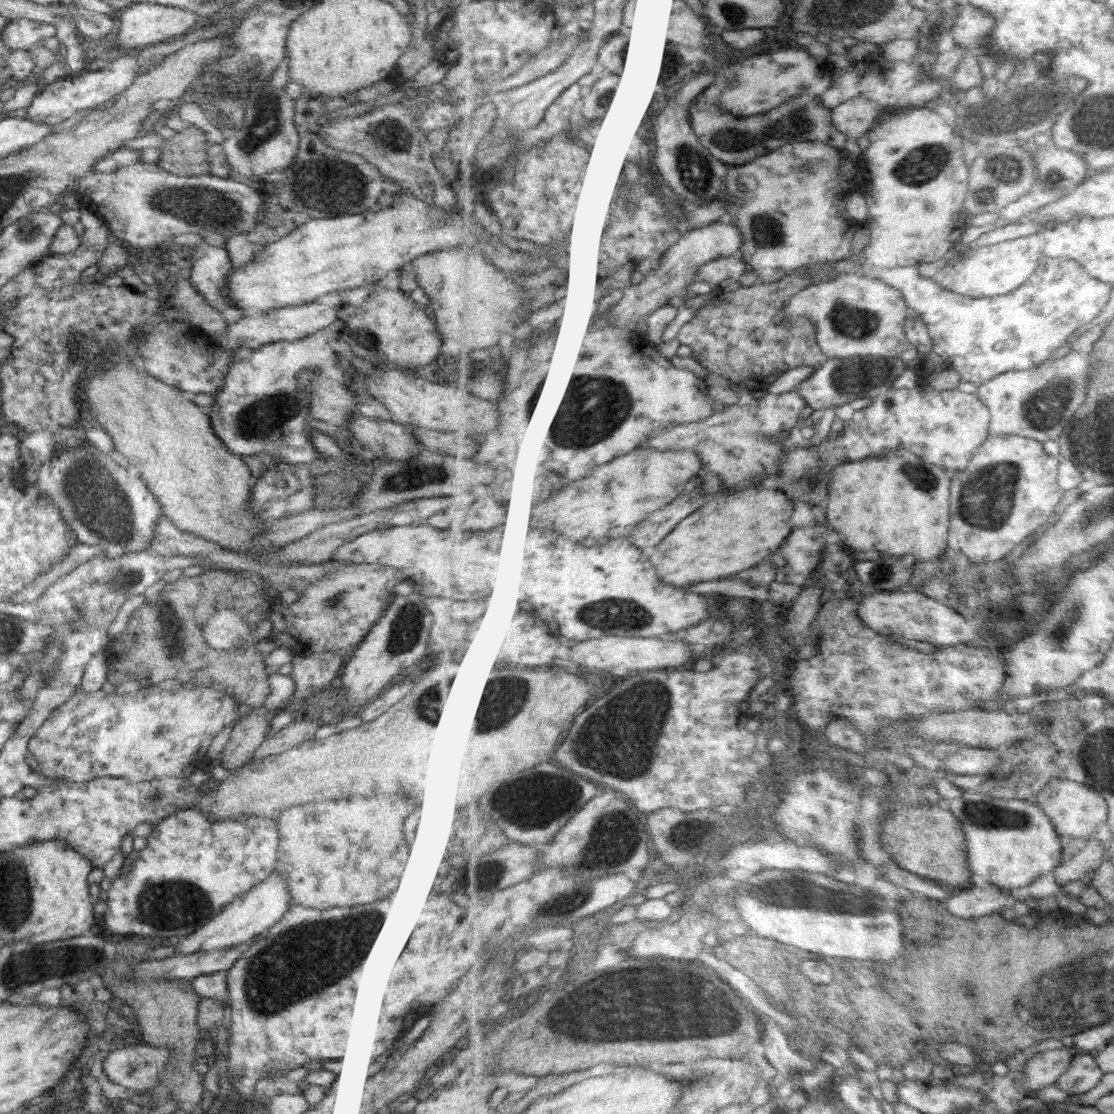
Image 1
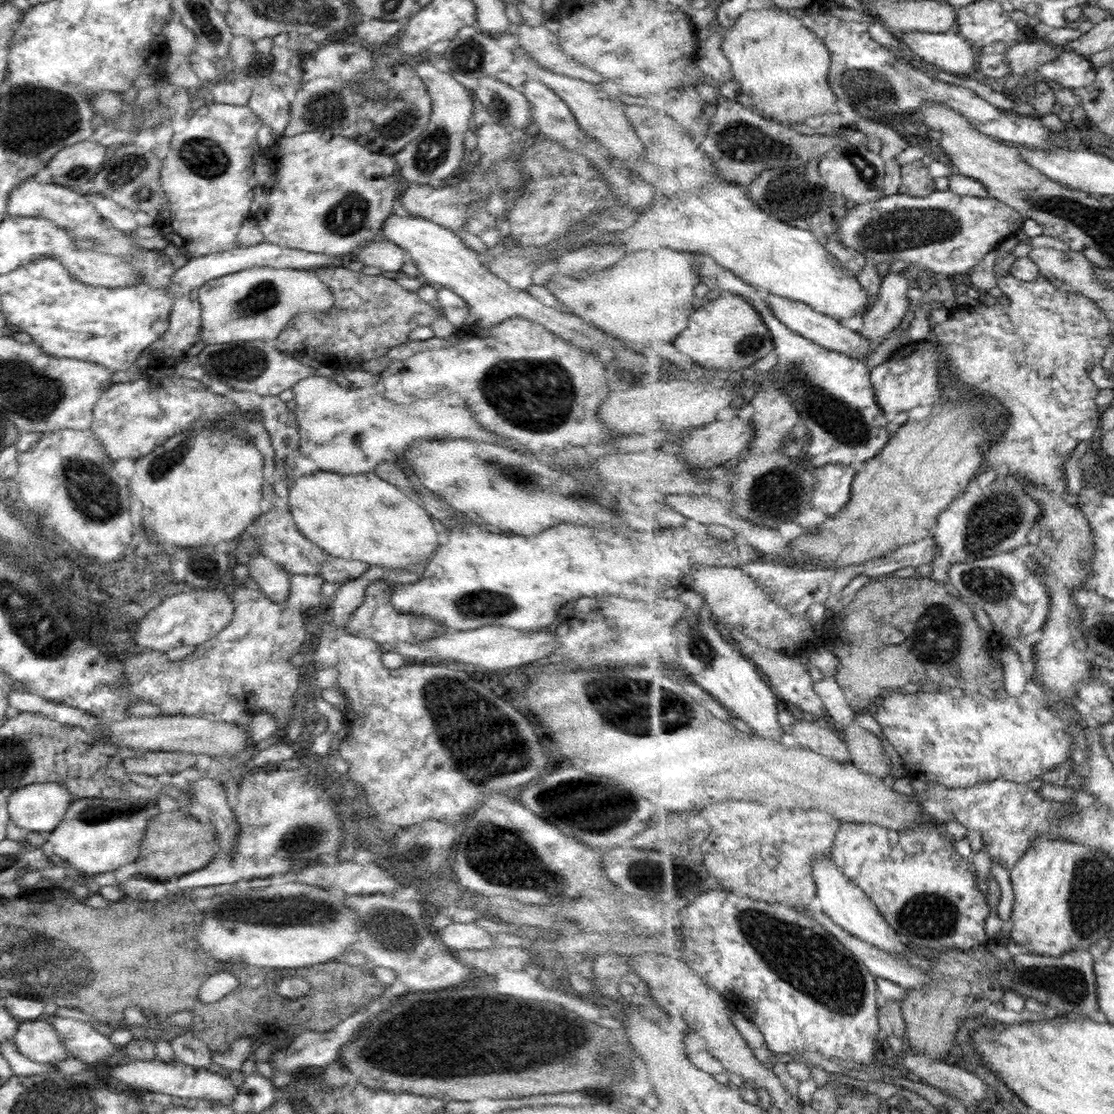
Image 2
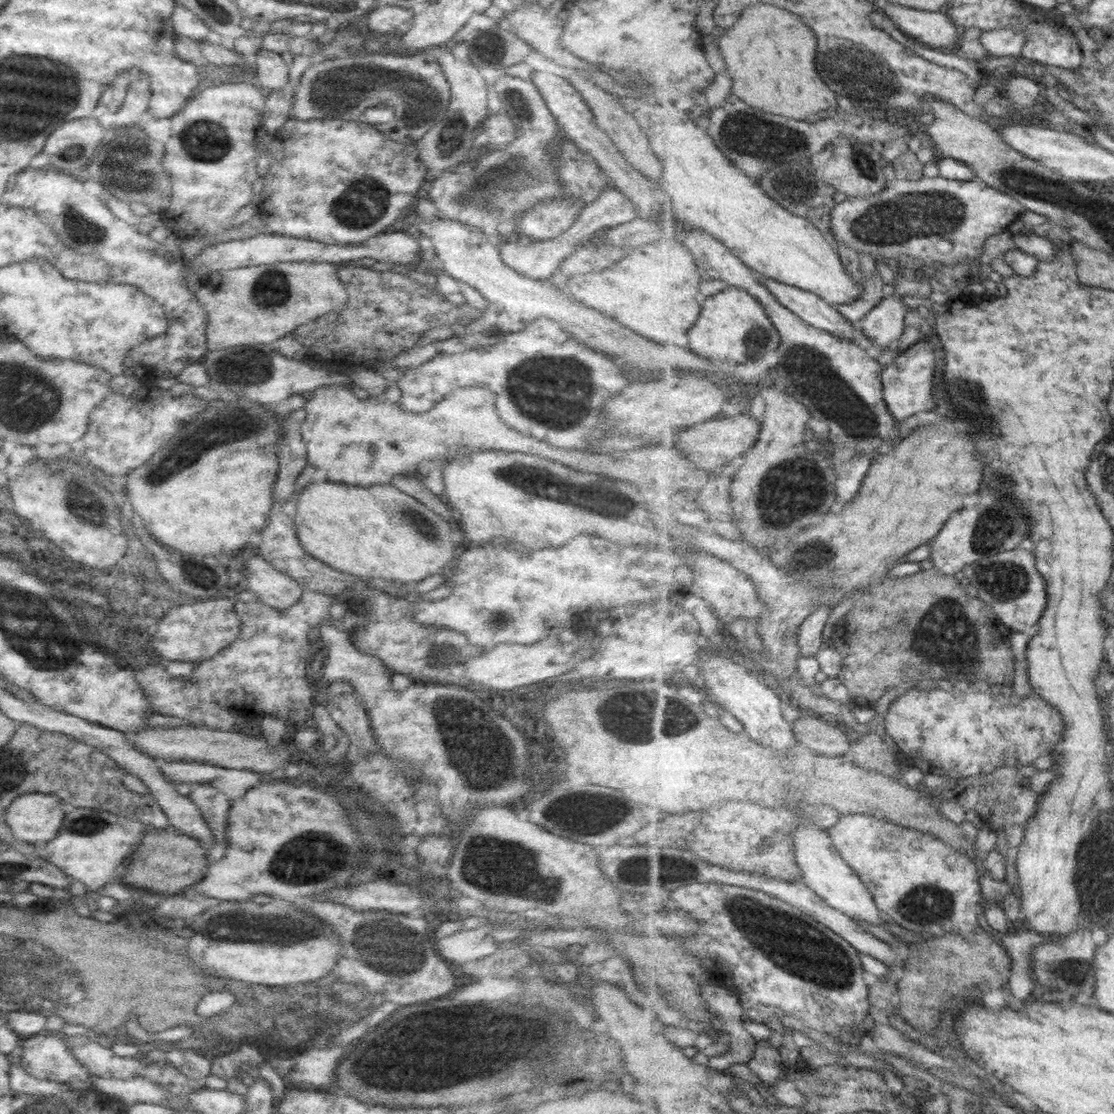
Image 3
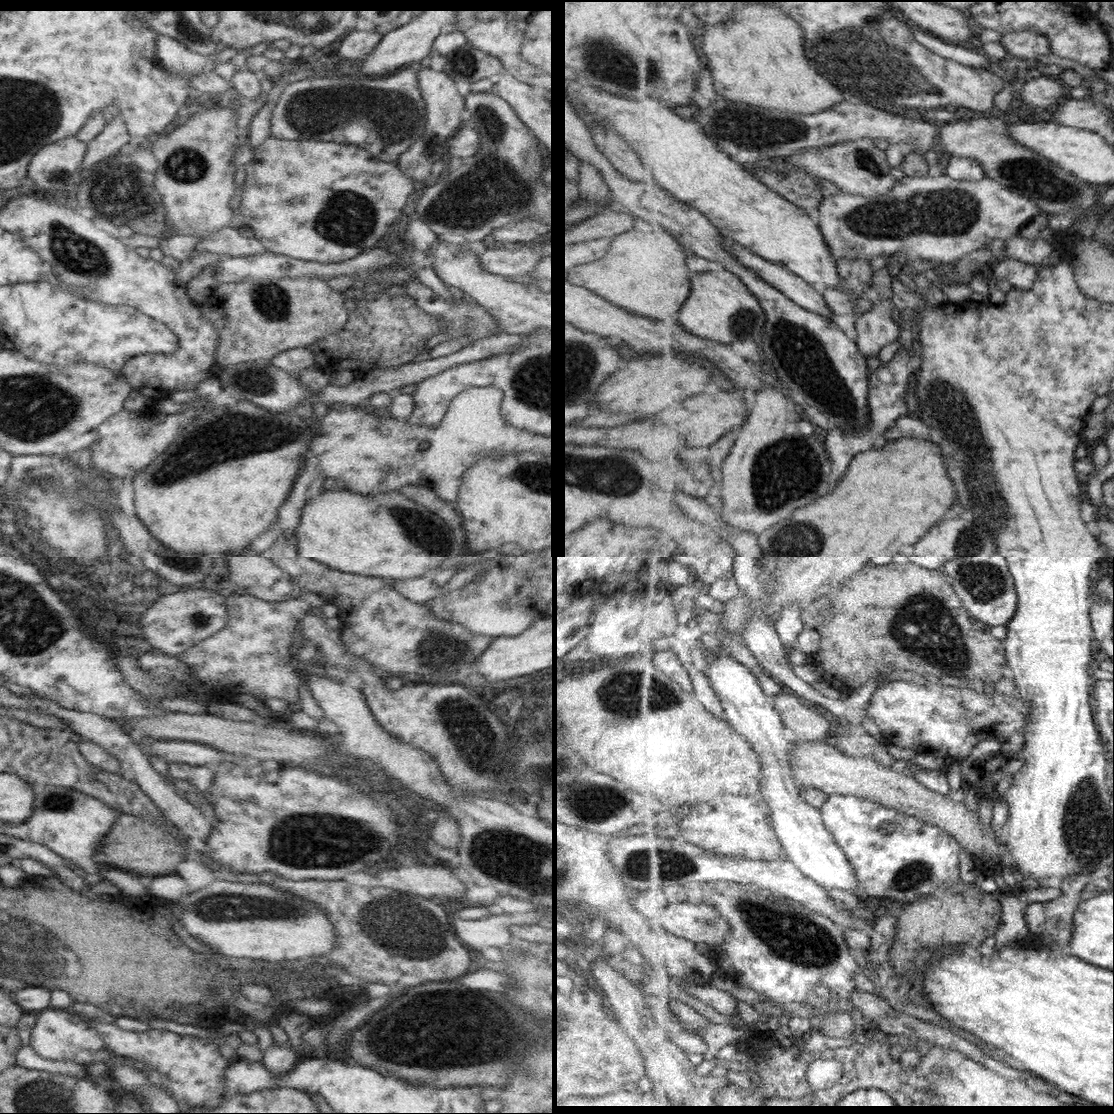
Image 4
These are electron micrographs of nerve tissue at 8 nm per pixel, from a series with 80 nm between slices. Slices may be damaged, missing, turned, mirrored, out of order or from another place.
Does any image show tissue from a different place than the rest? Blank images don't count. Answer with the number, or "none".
none

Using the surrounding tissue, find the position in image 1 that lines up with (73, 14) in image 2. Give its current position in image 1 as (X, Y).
(1072, 15)

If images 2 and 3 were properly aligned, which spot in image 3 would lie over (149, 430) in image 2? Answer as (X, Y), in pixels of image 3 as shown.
(141, 443)

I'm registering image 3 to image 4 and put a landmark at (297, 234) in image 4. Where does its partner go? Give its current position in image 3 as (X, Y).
(308, 214)

